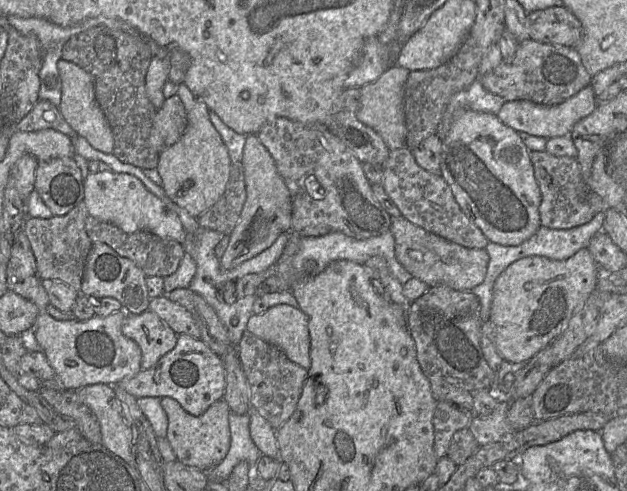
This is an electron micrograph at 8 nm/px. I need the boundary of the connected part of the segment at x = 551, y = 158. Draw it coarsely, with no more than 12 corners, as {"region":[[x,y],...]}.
{"region":[[530,151],[540,226],[569,229],[595,213],[577,159]]}

